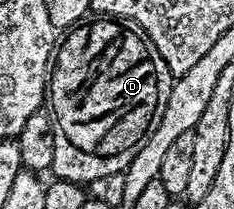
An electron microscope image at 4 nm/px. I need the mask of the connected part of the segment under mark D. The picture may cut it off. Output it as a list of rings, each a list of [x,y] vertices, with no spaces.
[[[95,17],[70,28],[64,35],[67,36],[62,36],[49,71],[49,110],[55,134],[51,171],[55,179],[93,185],[98,179],[126,171],[145,141],[149,141],[165,113],[173,76],[149,33],[131,19]]]

